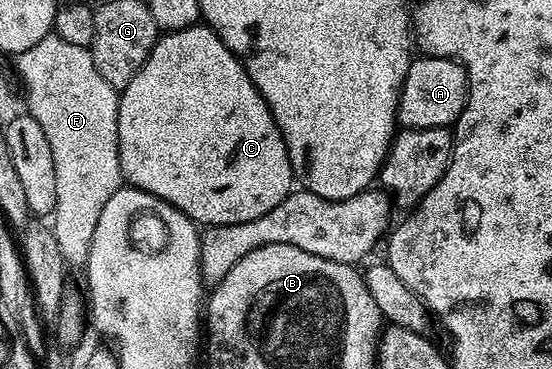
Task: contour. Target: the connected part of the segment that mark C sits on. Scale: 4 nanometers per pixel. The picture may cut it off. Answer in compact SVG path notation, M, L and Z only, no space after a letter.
M205 22L159 35L148 58L118 97L118 145L123 181L131 188L156 194L199 226L252 222L280 206L296 184L286 139L260 90Z

